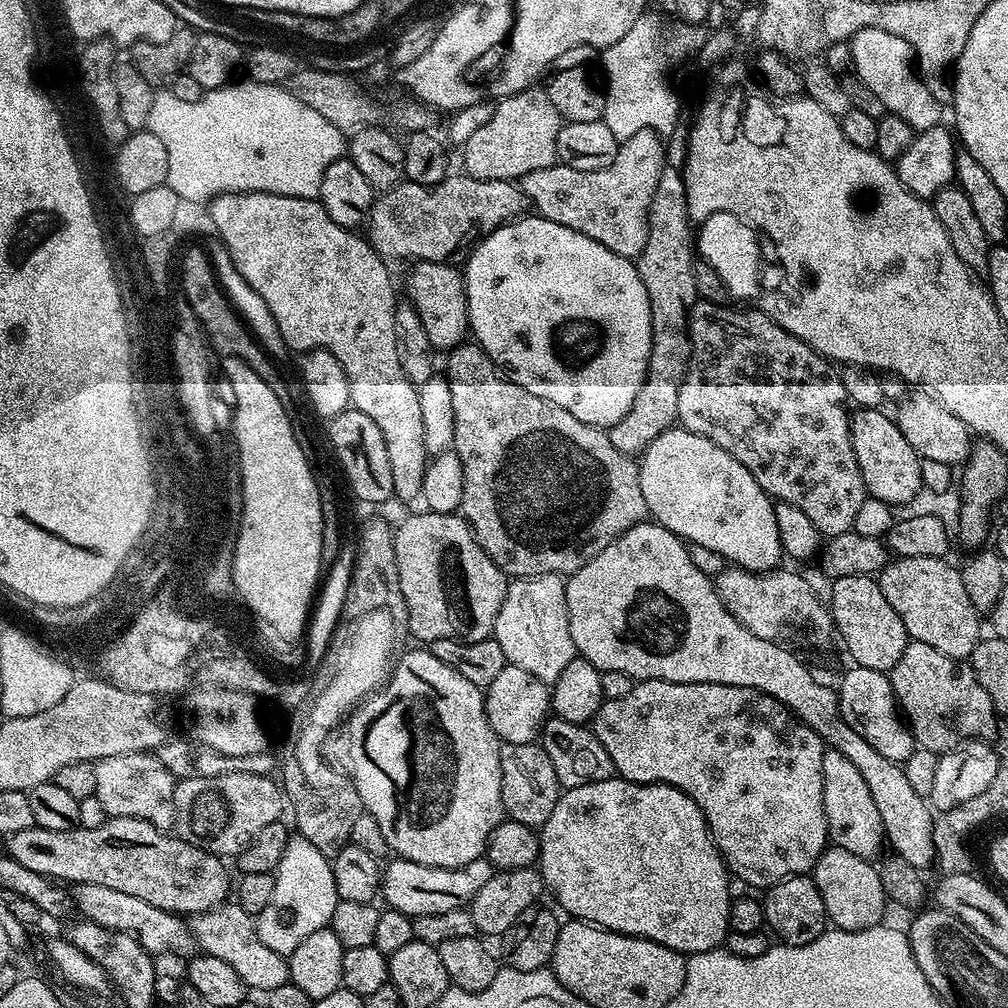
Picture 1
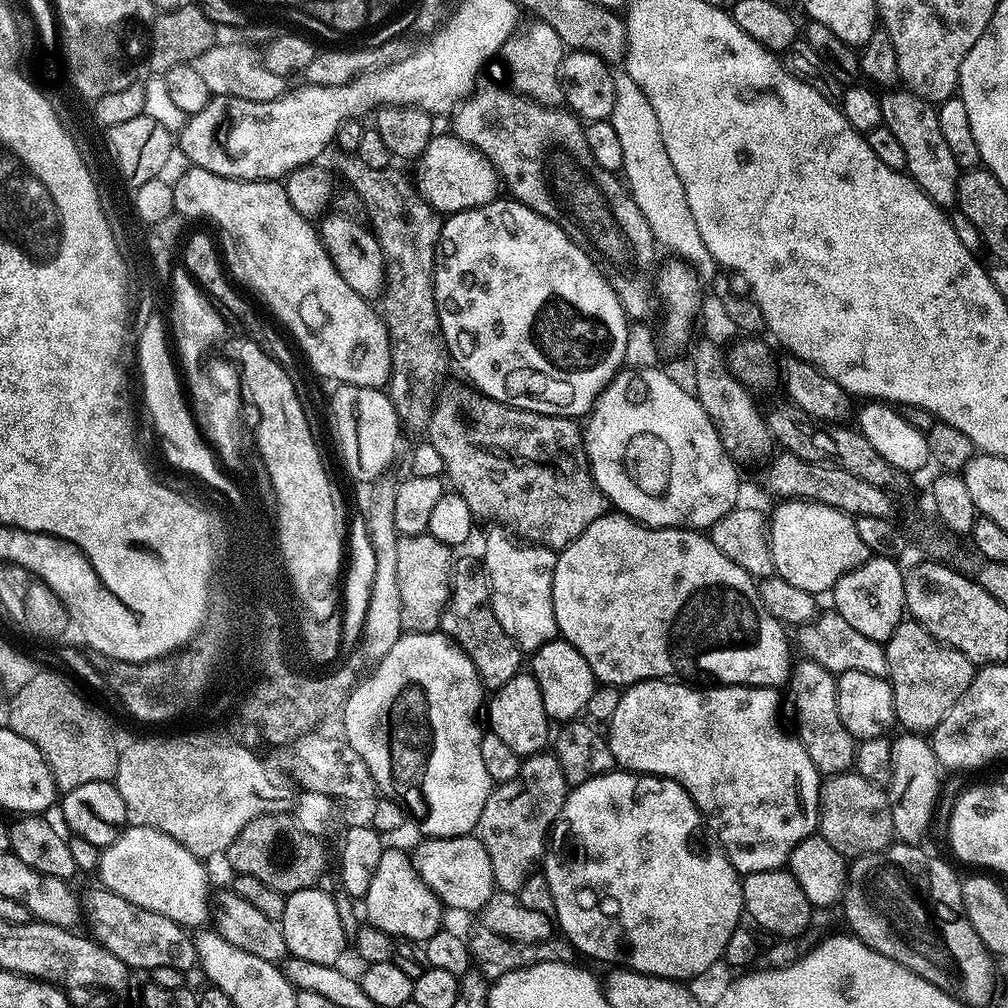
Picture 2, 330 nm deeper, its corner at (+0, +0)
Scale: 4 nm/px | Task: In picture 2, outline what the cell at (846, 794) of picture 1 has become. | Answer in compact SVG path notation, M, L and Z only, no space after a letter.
M804 658L801 661L801 664L799 661L795 665L790 678L796 720L800 723L798 739L804 745L806 754L810 754L810 762L814 762L821 777L841 776L855 765L857 741L848 733L846 726L842 726L842 718L838 714L836 676L813 660Z

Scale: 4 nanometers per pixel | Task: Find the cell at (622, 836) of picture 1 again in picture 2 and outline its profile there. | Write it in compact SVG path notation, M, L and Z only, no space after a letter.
M613 770L598 778L590 778L590 782L575 785L564 799L564 808L552 826L550 847L545 851L542 861L542 874L546 882L550 882L550 894L554 894L555 923L559 931L561 928L568 935L569 945L572 943L578 951L612 964L608 966L623 966L633 972L645 972L647 976L688 982L691 981L691 976L702 975L711 964L719 965L726 950L726 942L730 942L730 934L734 934L734 930L741 927L742 917L745 915L741 873L729 862L723 848L710 839L706 831L706 821L690 798L688 789L677 780L667 780L664 776Z

